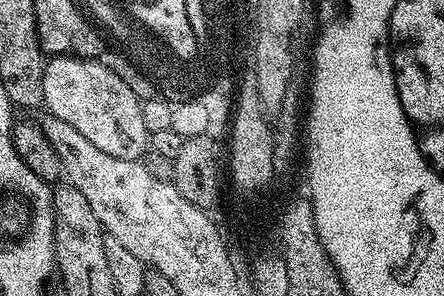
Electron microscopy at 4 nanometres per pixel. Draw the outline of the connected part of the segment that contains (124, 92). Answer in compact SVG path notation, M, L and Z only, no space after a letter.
M69 55L52 56L44 65L42 90L44 91L43 107L51 115L62 118L62 122L70 122L70 126L74 126L78 134L94 142L98 150L103 150L106 154L114 154L114 158L127 160L140 160L145 155L150 133L146 130L146 122L142 122L141 99L127 86L119 71L112 69L111 72L99 59L86 60Z

